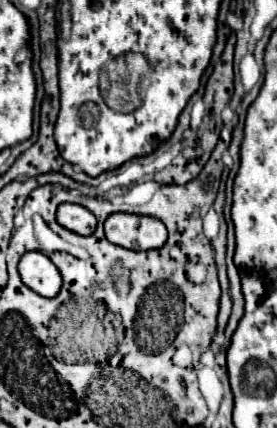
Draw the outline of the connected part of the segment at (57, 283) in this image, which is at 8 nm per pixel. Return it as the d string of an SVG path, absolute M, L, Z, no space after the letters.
M28 251L18 263L18 273L22 283L42 297L58 295L62 287L62 277L56 265L40 251Z

